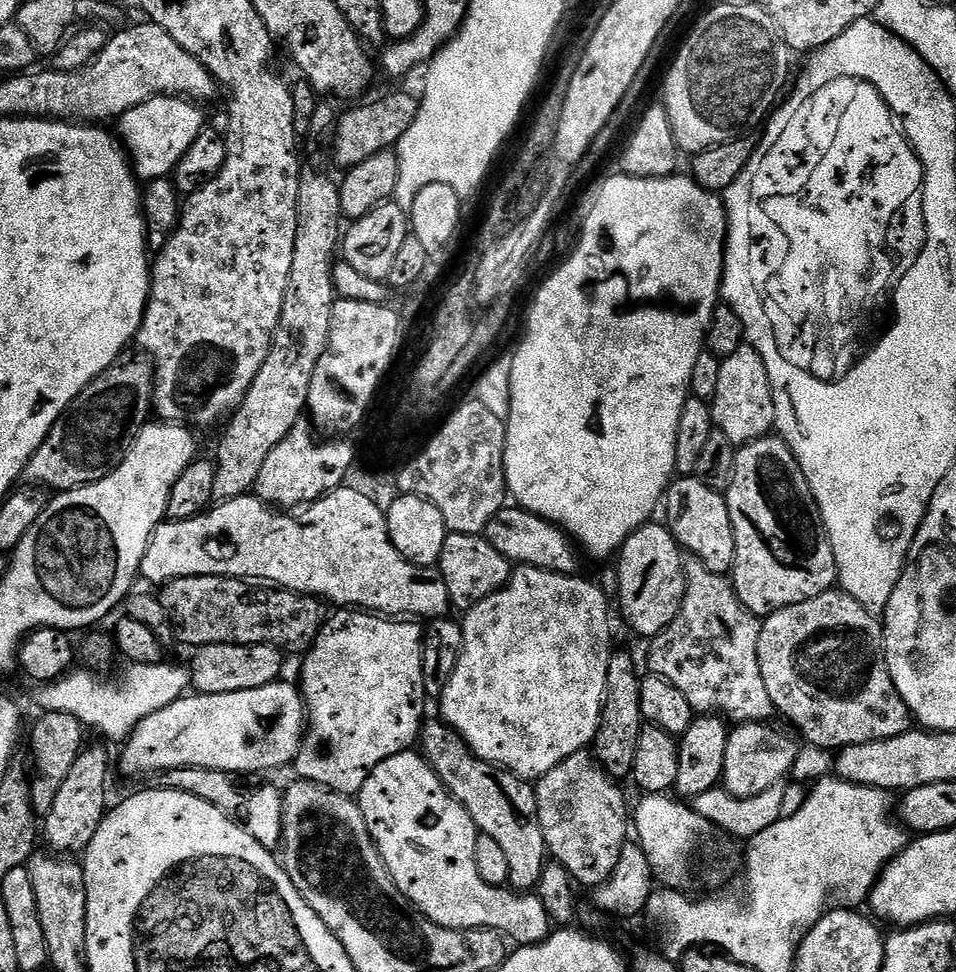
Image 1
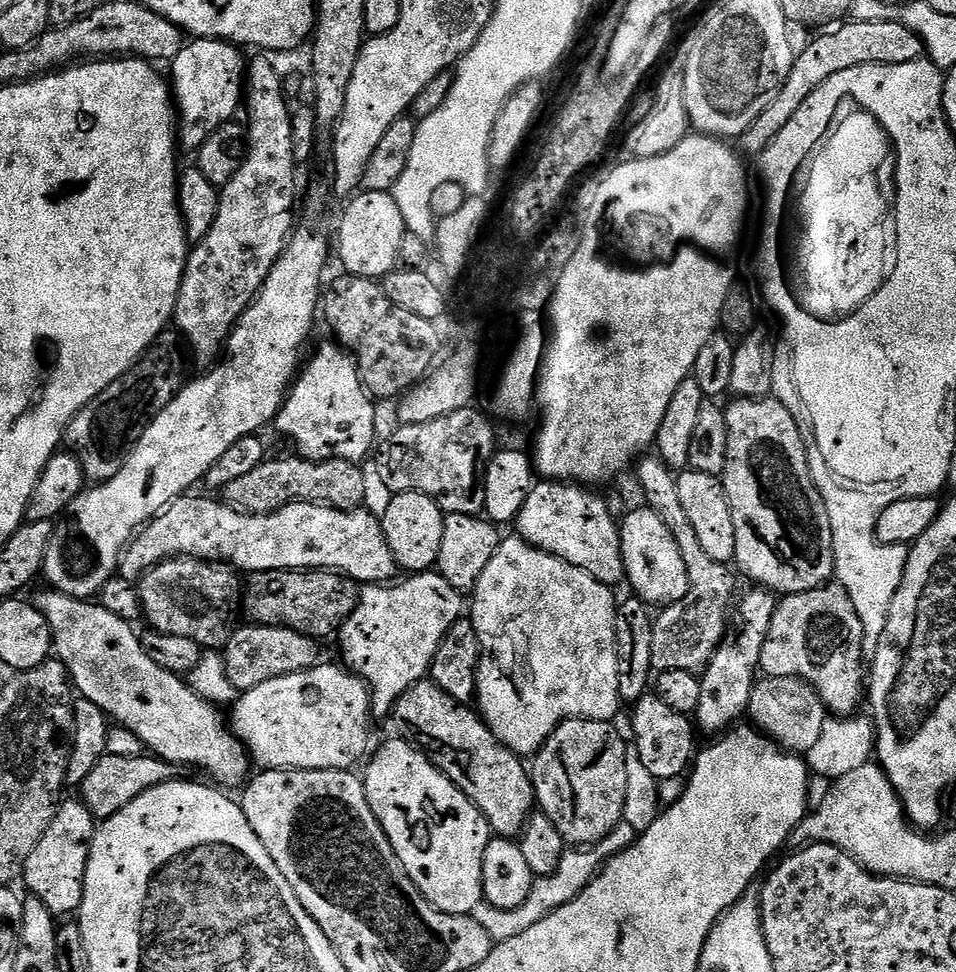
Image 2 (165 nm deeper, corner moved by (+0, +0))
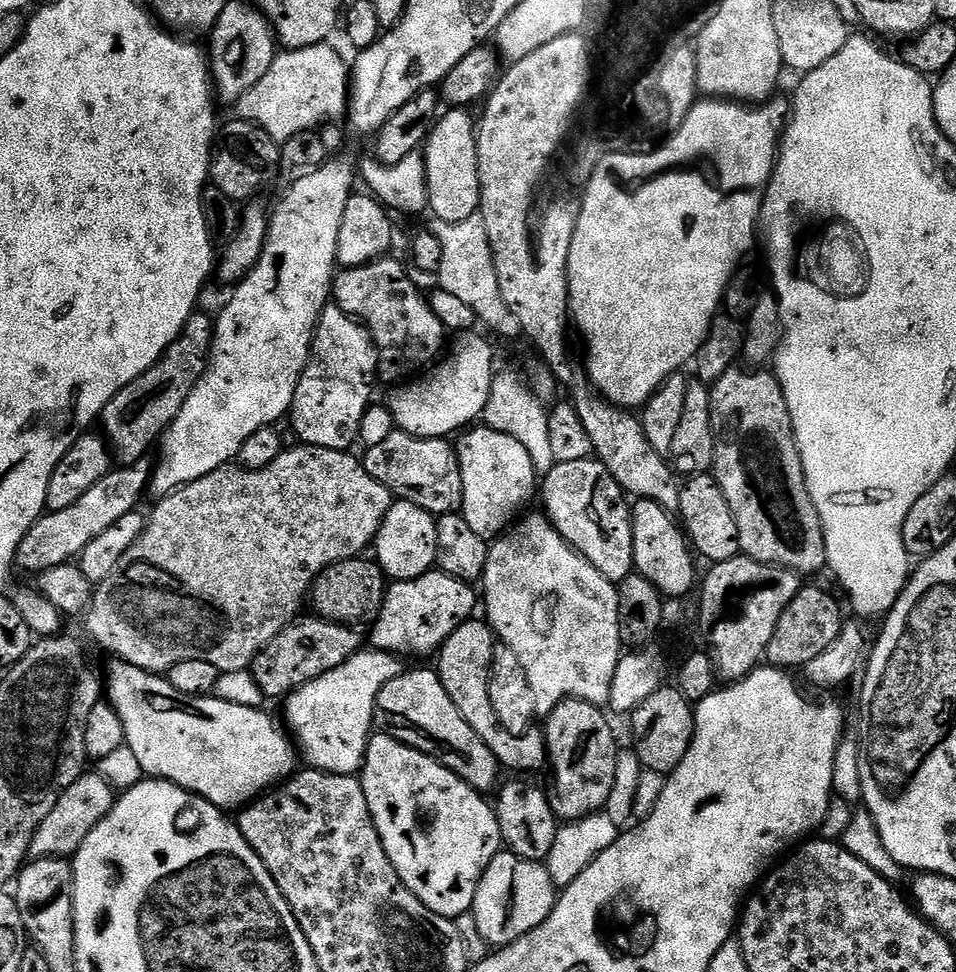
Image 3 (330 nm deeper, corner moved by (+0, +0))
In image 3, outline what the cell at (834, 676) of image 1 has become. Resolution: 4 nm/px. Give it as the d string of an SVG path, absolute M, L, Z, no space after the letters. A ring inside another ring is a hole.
M801 587L790 606L786 606L782 618L778 618L778 626L768 643L767 663L785 670L803 669L805 664L818 658L834 638L838 638L841 623L840 604L830 593L820 588Z

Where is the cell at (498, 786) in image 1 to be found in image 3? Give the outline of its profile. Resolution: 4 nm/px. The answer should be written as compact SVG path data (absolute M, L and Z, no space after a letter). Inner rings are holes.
M501 850L486 866L476 887L472 916L478 932L489 946L507 946L530 934L552 913L558 899L558 889L543 863L523 860L510 851Z

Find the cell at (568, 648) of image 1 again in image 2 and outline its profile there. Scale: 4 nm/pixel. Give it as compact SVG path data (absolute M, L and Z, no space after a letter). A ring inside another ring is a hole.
M512 534L512 537L501 539L498 550L494 558L490 558L490 563L486 565L486 570L482 570L482 578L478 578L475 590L470 593L470 619L474 630L480 639L480 660L479 668L476 671L476 702L479 715L488 728L495 734L499 741L513 753L528 758L539 752L541 745L548 740L550 734L562 721L569 718L579 718L582 720L607 720L615 721L616 711L622 707L620 691L618 690L618 654L616 653L616 609L618 600L612 597L613 589L609 585L598 582L586 570L578 570L570 566L570 562L562 562L554 554L546 554L534 546L527 544L520 539L519 535Z

